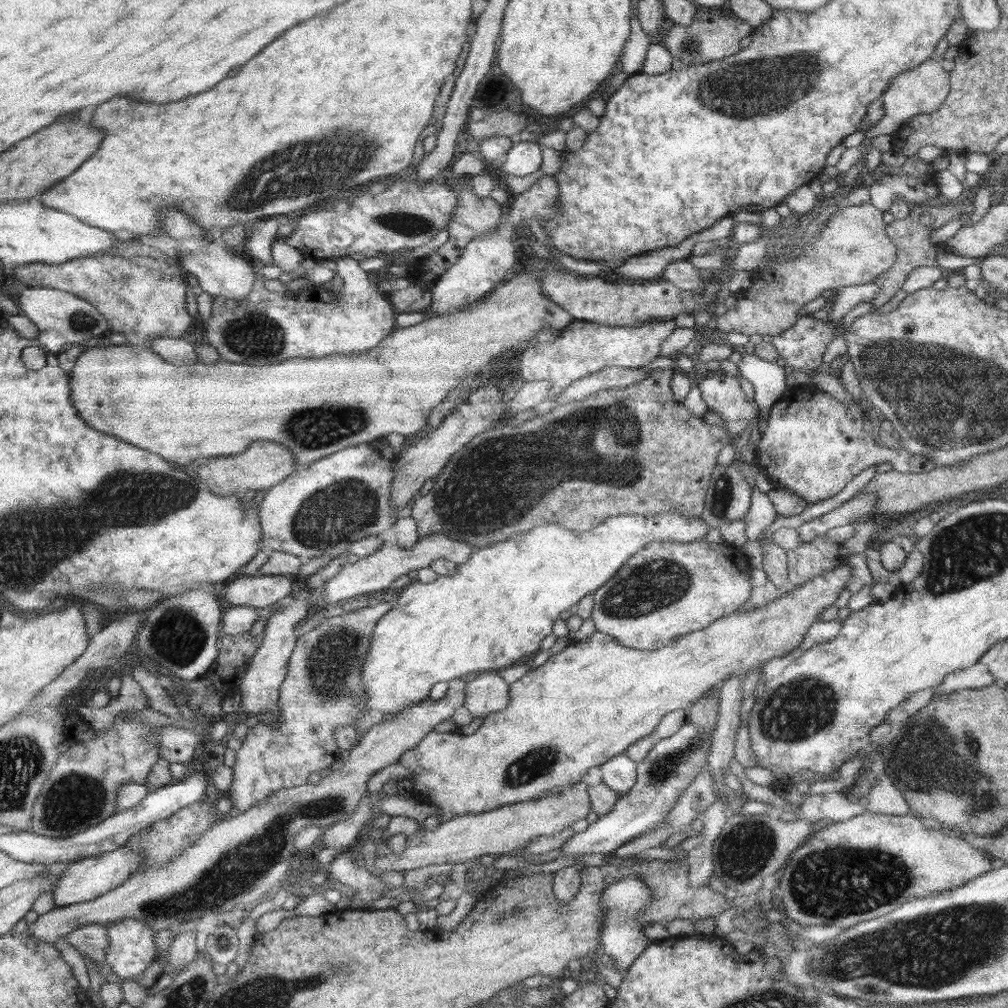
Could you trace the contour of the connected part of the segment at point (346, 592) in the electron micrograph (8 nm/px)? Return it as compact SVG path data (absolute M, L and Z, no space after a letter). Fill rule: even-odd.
M428 534L419 538L414 546L410 549L399 547L392 543L389 539L382 544L380 549L368 555L366 558L348 558L342 566L341 572L337 573L333 578L325 582L324 594L322 594L322 602L324 604L333 604L334 602L350 602L352 598L364 596L368 592L378 592L390 588L390 584L400 576L408 574L410 570L426 569L438 559L446 559L454 564L462 564L468 561L468 557L472 555L475 548L460 542L460 540L452 540L444 534Z

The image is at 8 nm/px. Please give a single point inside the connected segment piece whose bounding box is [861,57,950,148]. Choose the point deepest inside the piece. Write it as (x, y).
(922, 89)

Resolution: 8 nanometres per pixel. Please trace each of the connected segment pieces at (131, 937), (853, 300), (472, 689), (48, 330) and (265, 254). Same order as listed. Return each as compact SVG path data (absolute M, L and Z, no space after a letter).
M130 917L106 927L110 945L106 947L105 964L123 981L138 983L143 972L157 960L156 930Z
M867 283L860 285L851 285L836 290L836 294L829 302L828 320L834 321L839 328L848 314L856 305L862 302L870 302L880 292L878 284Z
M498 671L480 672L465 684L465 708L474 718L486 718L492 712L503 710L509 701L509 685Z
M28 287L20 293L19 301L22 314L27 316L39 330L37 340L44 349L55 355L62 350L64 344L85 345L90 339L104 338L109 334L108 321L104 315L94 305L70 292Z
M270 218L258 221L247 229L248 235L243 248L249 252L257 264L273 266L272 243L279 239L278 226L281 224Z

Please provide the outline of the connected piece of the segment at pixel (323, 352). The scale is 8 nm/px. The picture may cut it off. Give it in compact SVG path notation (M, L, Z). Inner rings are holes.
M348 256L336 258L336 263L338 268L335 271L337 276L342 278L342 289L338 289L338 292L330 291L330 289L324 289L320 286L312 286L302 291L286 291L285 293L272 292L267 290L263 285L256 285L253 287L252 291L244 297L244 299L230 300L223 296L214 297L212 303L212 313L210 318L205 321L206 327L204 328L204 339L205 342L209 343L216 352L222 356L222 361L228 361L236 364L247 364L247 365L267 365L276 364L284 360L292 359L296 356L302 356L302 358L320 358L332 354L344 354L348 355L352 352L366 352L370 348L376 348L376 346L386 337L391 334L396 328L394 311L392 311L392 303L389 301L386 294L381 291L381 287L370 283L370 278L368 278L367 272L364 272L359 266L359 262Z

